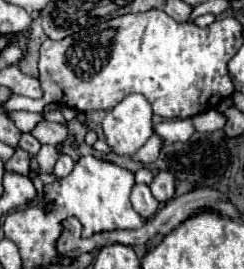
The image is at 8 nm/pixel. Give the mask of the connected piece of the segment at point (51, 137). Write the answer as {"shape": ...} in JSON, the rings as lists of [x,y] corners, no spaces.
{"shape":[[[45,117],[33,127],[33,131],[29,131],[41,145],[57,145],[61,141],[65,141],[69,137],[65,125],[59,123],[49,123]]]}

